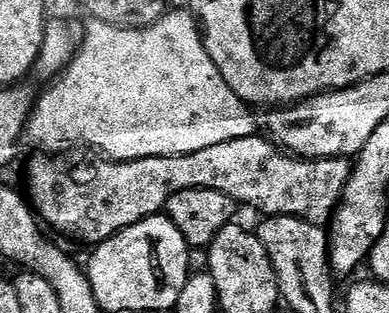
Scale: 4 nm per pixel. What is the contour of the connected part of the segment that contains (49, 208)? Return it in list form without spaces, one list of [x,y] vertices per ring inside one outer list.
[[[256,135],[254,137],[246,137],[245,139],[229,139],[229,143],[216,143],[213,147],[205,147],[203,150],[193,151],[189,155],[165,155],[164,157],[150,157],[149,159],[137,159],[136,161],[113,161],[111,158],[103,156],[102,153],[92,151],[86,147],[75,147],[70,151],[64,151],[54,155],[35,155],[35,158],[27,165],[28,194],[26,193],[26,196],[29,198],[34,212],[38,214],[48,226],[51,224],[53,228],[60,229],[61,232],[68,233],[69,236],[76,237],[79,241],[84,241],[87,247],[99,245],[105,239],[109,239],[113,235],[125,231],[125,227],[133,227],[133,223],[141,223],[141,219],[162,214],[167,208],[167,201],[173,199],[173,195],[177,195],[177,191],[189,191],[190,189],[221,191],[221,195],[225,195],[229,200],[238,203],[240,206],[248,205],[249,208],[256,209],[257,212],[263,213],[259,215],[262,215],[264,218],[299,217],[301,220],[309,222],[310,225],[326,226],[335,213],[335,208],[339,206],[340,201],[343,199],[345,183],[351,174],[352,162],[345,157],[320,157],[318,159],[296,157],[280,149],[274,141],[268,139],[266,136],[263,136],[264,138],[262,136],[263,135]]]

